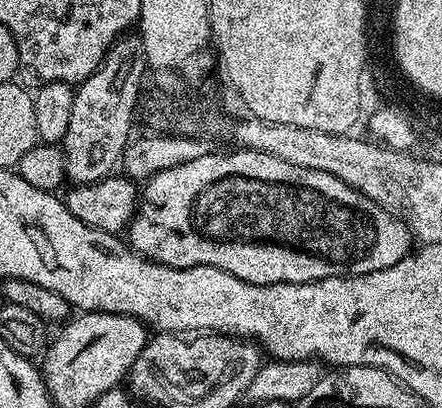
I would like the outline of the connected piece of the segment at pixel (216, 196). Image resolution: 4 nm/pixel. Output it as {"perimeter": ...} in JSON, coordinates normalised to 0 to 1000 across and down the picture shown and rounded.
{"perimeter":[[[534,363],[523,373],[527,375],[489,370],[482,377],[462,380],[455,390],[441,390],[428,400],[412,400],[410,407],[364,419],[328,444],[319,463],[319,480],[305,505],[305,527],[296,534],[296,549],[283,564],[285,588],[308,620],[324,623],[339,640],[373,645],[382,654],[416,659],[439,650],[480,650],[536,684],[554,684],[554,694],[615,699],[618,694],[724,689],[747,679],[805,679],[819,669],[862,664],[871,654],[889,654],[889,645],[898,645],[907,632],[919,630],[932,608],[930,564],[921,559],[916,544],[903,539],[900,532],[880,527],[860,502],[844,498],[844,488],[835,488],[817,468],[790,458],[771,439],[762,439],[735,419],[692,414],[663,400],[645,400],[645,390],[627,390],[618,380],[590,370]]]}

